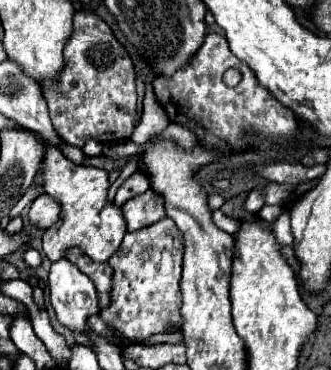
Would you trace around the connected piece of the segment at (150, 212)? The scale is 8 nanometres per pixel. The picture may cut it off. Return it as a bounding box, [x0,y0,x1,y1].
[122,190,166,232]

